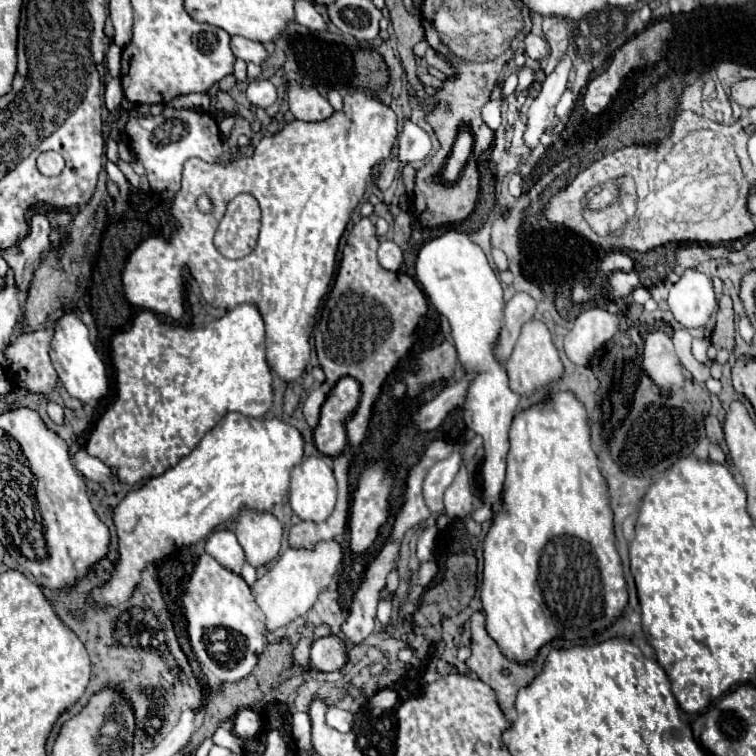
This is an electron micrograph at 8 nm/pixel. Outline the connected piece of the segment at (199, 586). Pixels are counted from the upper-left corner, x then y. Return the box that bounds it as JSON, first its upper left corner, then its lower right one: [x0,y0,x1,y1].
[181,553,267,689]

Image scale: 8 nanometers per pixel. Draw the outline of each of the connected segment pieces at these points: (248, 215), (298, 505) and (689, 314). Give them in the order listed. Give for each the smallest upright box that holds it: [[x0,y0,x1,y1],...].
[[215,195,261,259],[289,457,337,523],[667,269,717,329]]

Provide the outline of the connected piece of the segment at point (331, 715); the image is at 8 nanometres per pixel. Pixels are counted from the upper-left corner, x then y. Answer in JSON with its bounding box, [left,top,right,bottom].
[327,707,353,733]

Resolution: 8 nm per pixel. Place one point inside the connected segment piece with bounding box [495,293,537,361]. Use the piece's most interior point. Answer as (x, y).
(521, 307)

